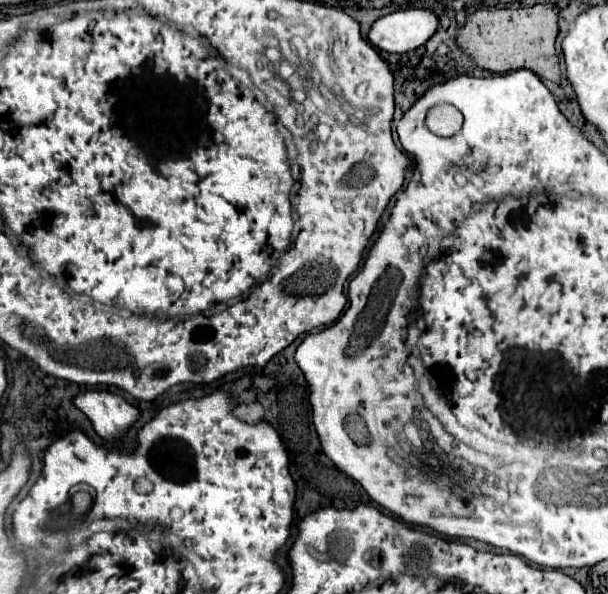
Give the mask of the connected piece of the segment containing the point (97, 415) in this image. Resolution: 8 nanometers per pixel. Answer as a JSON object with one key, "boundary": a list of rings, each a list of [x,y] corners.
{"boundary":[[[110,390],[80,392],[74,404],[90,418],[96,434],[108,442],[120,438],[140,414],[138,408]]]}

